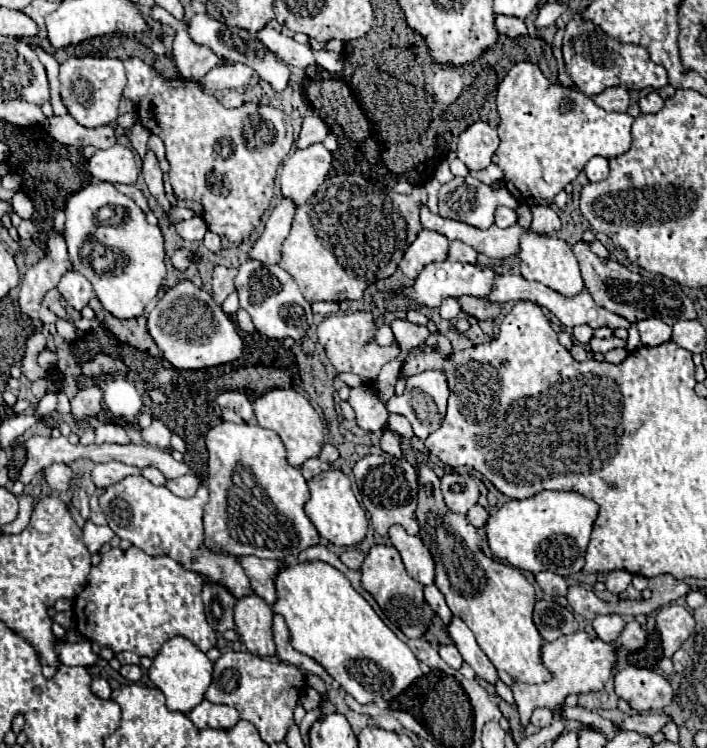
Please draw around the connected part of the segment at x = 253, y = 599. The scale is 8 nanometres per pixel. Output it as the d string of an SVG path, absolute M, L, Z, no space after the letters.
M249 594L237 600L235 632L251 654L257 654L257 656L275 654L275 644L271 636L271 620L273 620L273 612L265 600L259 600L259 596Z

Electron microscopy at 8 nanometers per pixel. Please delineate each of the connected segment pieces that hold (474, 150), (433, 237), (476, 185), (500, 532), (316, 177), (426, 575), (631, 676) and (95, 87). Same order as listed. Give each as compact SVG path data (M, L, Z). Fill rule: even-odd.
M475 122L459 136L457 158L469 170L483 170L491 164L493 154L499 148L497 130L491 128L487 122Z
M421 230L415 238L415 242L407 248L403 260L399 262L399 268L407 278L415 278L425 264L439 262L447 258L449 240L433 230Z
M465 176L465 178L453 178L451 182L443 184L439 190L439 214L443 218L451 218L451 220L459 220L465 224L471 224L475 228L489 228L495 220L495 208L499 208L499 204L507 206L507 208L515 209L519 205L512 194L509 194L507 188L501 190L493 190L491 186L479 182L473 176Z
M543 490L525 500L509 500L485 524L487 546L493 556L529 572L555 572L563 578L583 570L591 528L599 506L579 492Z
M311 144L309 148L295 150L285 160L281 172L281 192L297 204L305 204L311 194L325 182L331 168L331 152L323 144Z
M395 524L389 528L389 540L399 550L407 574L421 584L433 584L435 580L435 562L429 550L423 546L419 536L411 536L403 526Z
M631 664L617 672L615 692L637 712L661 712L673 702L673 688L665 676Z
M69 58L61 64L61 98L69 114L85 128L99 128L111 124L119 116L119 102L127 84L123 62L117 58Z

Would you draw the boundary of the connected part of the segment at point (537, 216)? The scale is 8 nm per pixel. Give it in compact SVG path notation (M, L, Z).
M533 206L533 226L531 230L541 234L555 234L561 228L561 222L551 206Z

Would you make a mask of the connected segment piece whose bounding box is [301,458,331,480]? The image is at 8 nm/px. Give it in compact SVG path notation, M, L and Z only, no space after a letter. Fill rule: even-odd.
M311 458L311 460L307 460L307 462L301 466L301 474L309 480L309 478L317 476L319 470L325 472L325 470L329 470L329 468L331 468L331 464L327 464L327 462L319 460L319 458Z

